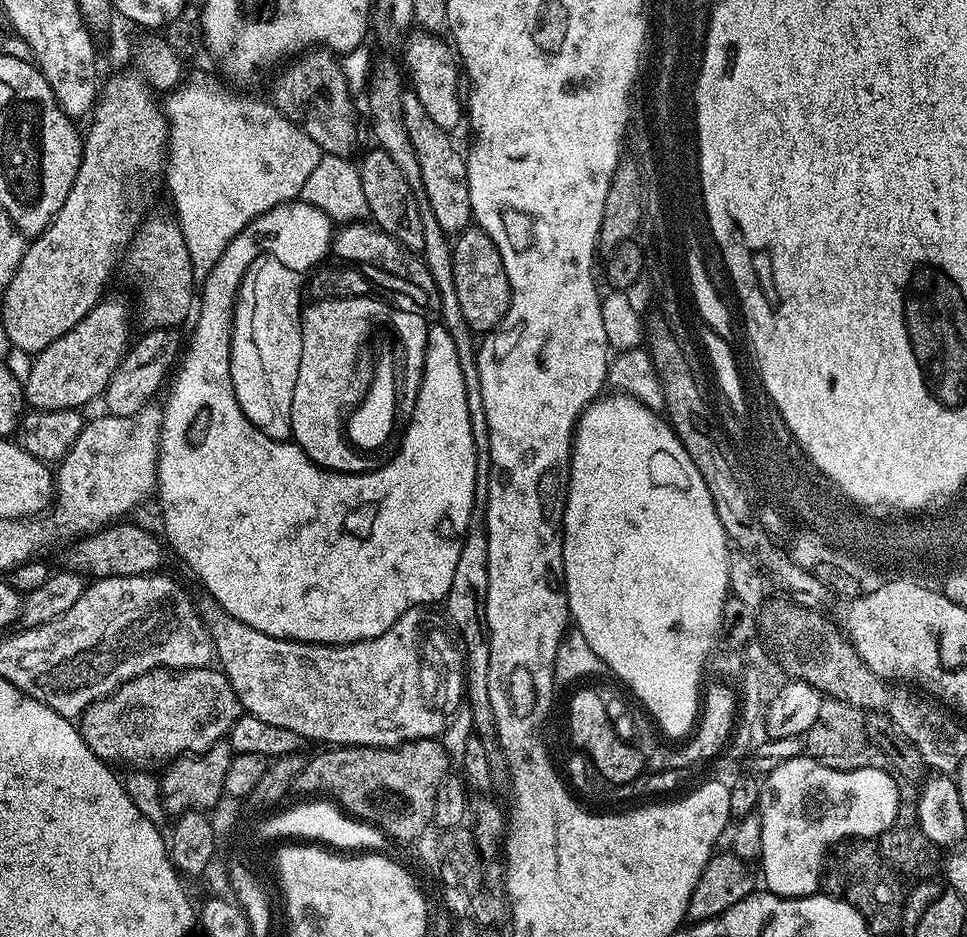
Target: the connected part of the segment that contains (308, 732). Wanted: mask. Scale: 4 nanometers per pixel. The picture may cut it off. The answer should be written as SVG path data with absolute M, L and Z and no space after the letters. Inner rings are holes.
M211 598L201 599L198 607L212 635L219 671L230 682L234 694L238 694L240 707L247 715L262 718L262 722L270 722L270 726L283 726L305 741L317 740L320 746L394 748L410 740L430 740L443 732L445 727L440 725L440 716L432 716L432 712L420 704L420 692L416 692L416 624L420 624L424 608L406 610L386 634L373 640L329 646L279 640L262 634L262 630L254 630L254 626L238 622L238 618L222 610Z

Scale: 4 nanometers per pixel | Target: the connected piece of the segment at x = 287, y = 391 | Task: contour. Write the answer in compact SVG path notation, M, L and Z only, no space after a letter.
M262 254L250 266L250 270L244 276L244 281L240 283L240 298L236 302L236 320L232 323L232 357L230 358L230 374L232 375L232 385L238 406L242 414L253 424L255 428L261 428L270 438L287 441L292 434L290 426L290 406L294 398L294 382L298 382L298 362L302 362L302 330L300 322L302 319L302 303L300 304L300 292L302 296L301 273L295 267L283 264L280 260L275 260L272 254Z

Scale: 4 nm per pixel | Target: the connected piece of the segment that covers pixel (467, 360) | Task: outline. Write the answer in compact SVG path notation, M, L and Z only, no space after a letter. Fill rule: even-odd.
M392 70L382 73L378 78L373 77L369 83L366 97L368 96L368 110L372 122L372 132L374 141L384 152L390 154L390 158L397 163L398 168L406 177L411 192L414 194L415 201L418 202L418 210L421 215L423 226L423 246L420 249L421 256L430 270L431 278L439 292L440 322L450 334L450 338L457 347L459 366L462 368L463 382L466 383L466 402L467 410L470 413L471 433L475 444L475 494L478 498L486 498L489 494L489 474L490 474L490 436L489 426L486 423L486 410L482 401L481 379L477 368L478 344L475 333L469 323L462 317L462 306L459 305L458 292L454 285L453 254L452 242L449 235L442 230L438 224L438 218L434 215L434 210L430 209L430 200L426 195L425 186L422 183L421 166L418 165L417 154L414 146L410 145L409 134L406 132L405 119L402 118L401 94L404 85L399 76Z

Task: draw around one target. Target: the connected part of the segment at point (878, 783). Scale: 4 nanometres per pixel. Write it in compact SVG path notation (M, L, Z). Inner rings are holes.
M801 754L792 757L789 760L782 761L776 769L767 773L766 779L762 784L760 793L760 802L758 811L760 821L762 822L762 850L760 851L760 860L764 864L764 880L767 891L774 893L775 896L783 896L785 898L795 898L797 896L811 896L817 891L816 888L820 884L820 871L824 868L824 855L828 852L831 844L836 844L839 840L844 840L847 836L851 838L875 838L881 836L889 828L893 827L896 815L900 806L900 785L897 777L893 775L887 767L881 768L852 768L848 772L843 772L841 768L831 768L825 764L820 764L807 754Z

